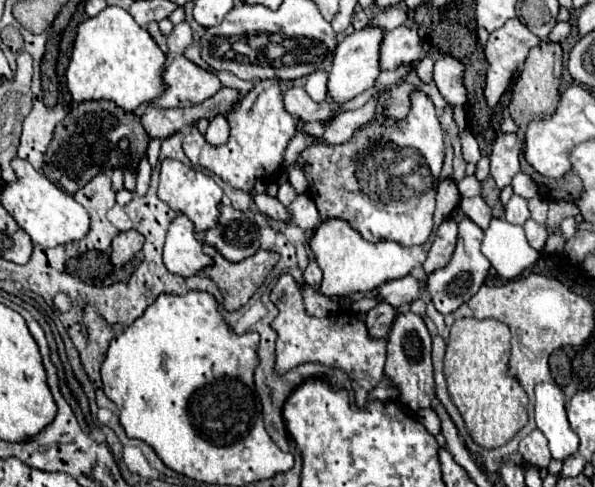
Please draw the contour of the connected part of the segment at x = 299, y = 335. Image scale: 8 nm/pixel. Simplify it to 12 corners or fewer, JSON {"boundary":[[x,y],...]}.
{"boundary":[[282,275],[276,373],[302,363],[344,369],[364,407],[386,377],[386,339],[352,313],[306,313]]}

